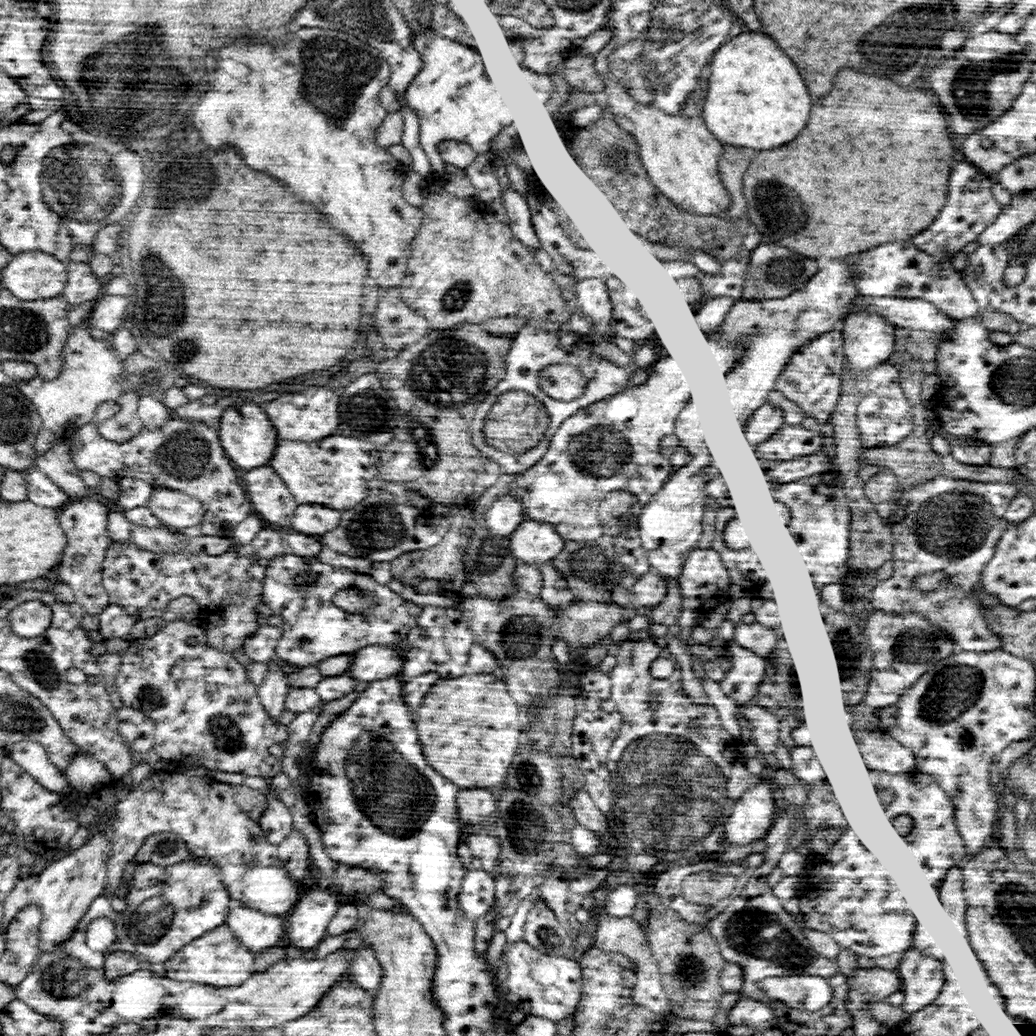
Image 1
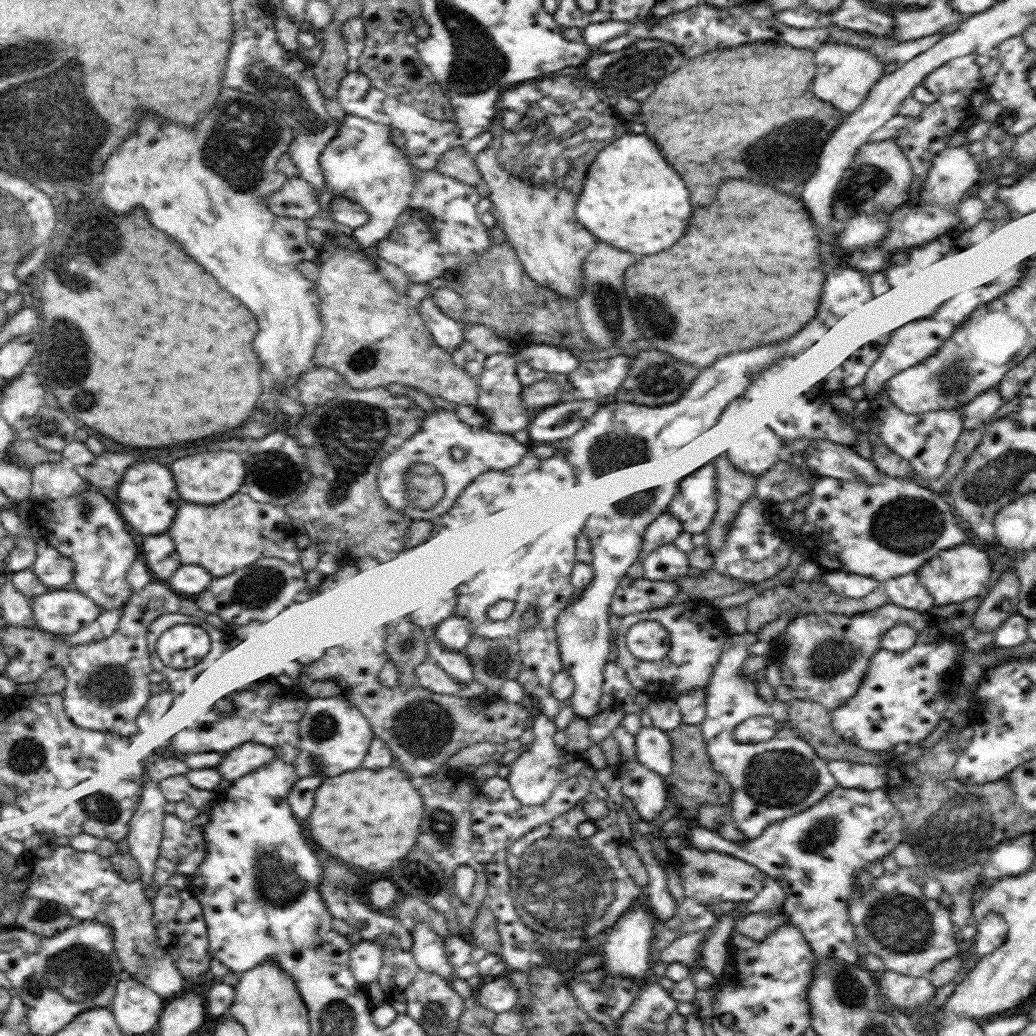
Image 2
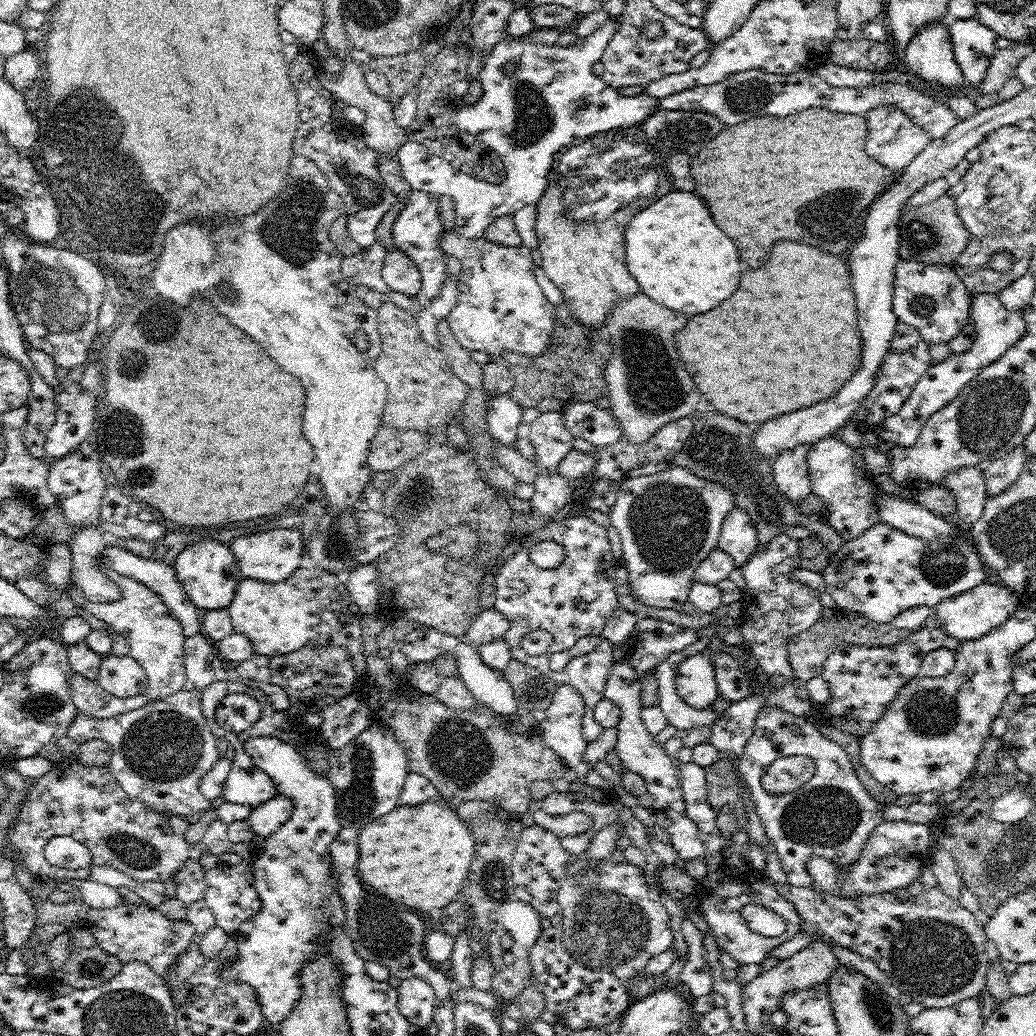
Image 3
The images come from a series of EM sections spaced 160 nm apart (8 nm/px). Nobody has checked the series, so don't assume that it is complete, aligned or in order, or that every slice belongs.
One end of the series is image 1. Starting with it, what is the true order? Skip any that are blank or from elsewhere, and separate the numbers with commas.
1, 2, 3

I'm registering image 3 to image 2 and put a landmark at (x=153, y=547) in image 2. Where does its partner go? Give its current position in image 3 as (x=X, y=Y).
(x=207, y=614)

